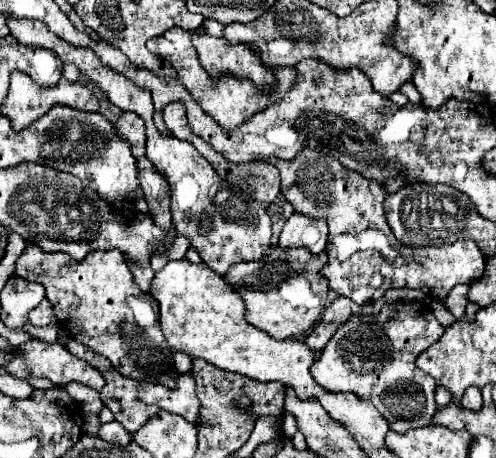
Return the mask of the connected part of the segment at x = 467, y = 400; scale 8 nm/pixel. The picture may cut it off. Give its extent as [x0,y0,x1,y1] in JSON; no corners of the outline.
[460,387,480,411]

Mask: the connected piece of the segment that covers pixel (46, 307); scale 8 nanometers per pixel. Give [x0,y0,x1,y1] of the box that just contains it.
[28,299,56,325]

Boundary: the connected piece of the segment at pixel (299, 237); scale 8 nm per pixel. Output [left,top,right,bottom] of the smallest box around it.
[280,213,328,255]

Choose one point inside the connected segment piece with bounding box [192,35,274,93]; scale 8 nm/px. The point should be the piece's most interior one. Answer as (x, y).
(217, 55)

